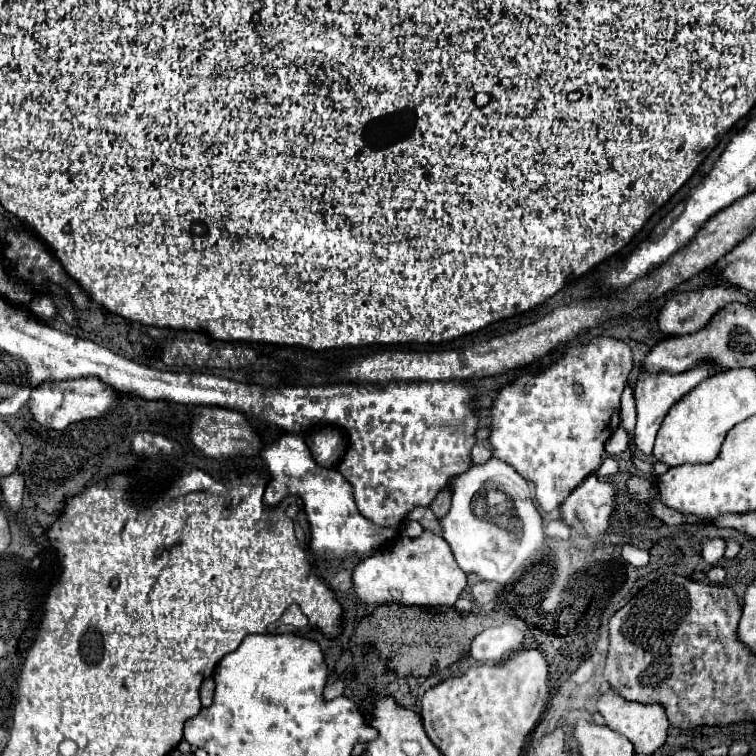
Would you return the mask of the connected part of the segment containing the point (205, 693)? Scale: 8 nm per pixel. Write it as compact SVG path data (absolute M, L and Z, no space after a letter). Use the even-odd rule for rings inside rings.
M207 677L207 679L203 681L203 685L201 685L201 703L203 703L203 707L211 705L211 697L213 697L213 689L215 689L215 683L213 683L213 678Z

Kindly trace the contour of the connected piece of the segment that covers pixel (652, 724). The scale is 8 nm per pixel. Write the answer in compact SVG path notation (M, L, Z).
M607 691L599 697L597 701L597 711L605 717L605 723L625 735L633 747L635 747L635 755L651 755L655 749L659 749L663 743L665 743L665 737L667 737L667 729L669 729L669 721L667 721L667 715L663 711L663 707L659 703L653 703L653 705L643 705L643 703L635 703L635 701L627 701L623 699L621 695L617 695L615 691Z

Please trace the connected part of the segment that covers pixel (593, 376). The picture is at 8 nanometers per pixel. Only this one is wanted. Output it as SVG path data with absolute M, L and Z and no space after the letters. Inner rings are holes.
M595 337L595 339L587 341L585 345L569 347L569 351L565 351L565 353L559 355L559 357L547 355L547 357L543 359L545 365L541 367L541 371L537 371L537 373L527 371L525 375L517 377L515 381L505 383L505 385L499 389L497 397L493 399L493 407L491 407L491 427L489 427L489 429L491 429L489 443L491 443L493 457L495 457L495 459L501 459L501 461L505 461L505 463L509 463L525 481L529 481L529 483L533 483L535 487L539 487L539 507L541 507L543 511L547 511L547 513L555 511L555 509L567 499L567 495L569 495L587 475L593 475L593 473L599 469L601 457L603 457L603 453L605 453L605 443L607 443L609 437L613 435L613 429L619 427L619 401L621 401L621 393L623 393L623 389L625 389L625 385L627 385L627 377L629 377L629 373L631 373L631 369L633 369L631 355L633 355L633 353L631 353L631 347L629 347L627 343L623 343L623 341L615 339L615 337ZM573 383L583 385L583 397L577 397L577 393L573 391Z

